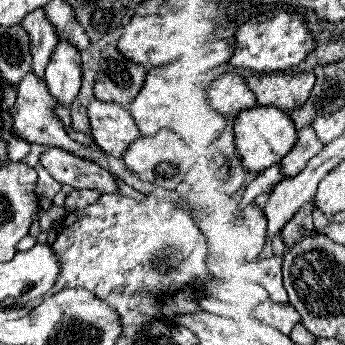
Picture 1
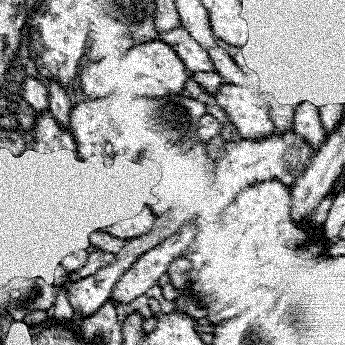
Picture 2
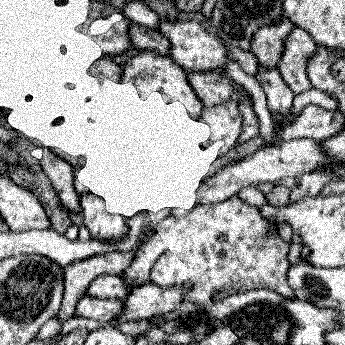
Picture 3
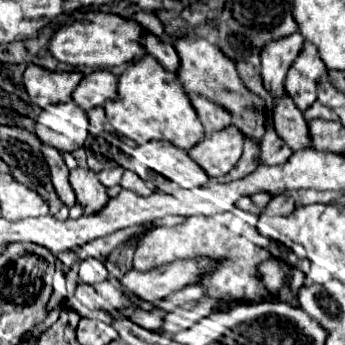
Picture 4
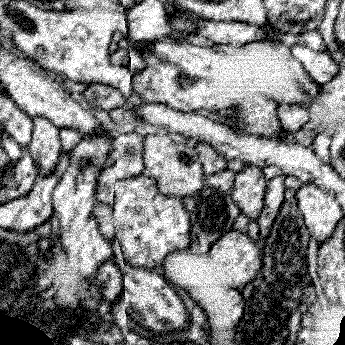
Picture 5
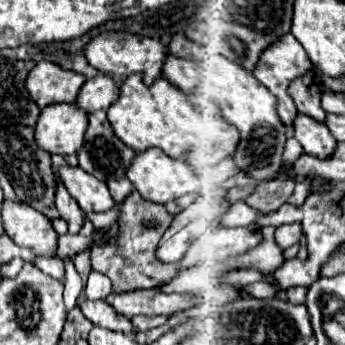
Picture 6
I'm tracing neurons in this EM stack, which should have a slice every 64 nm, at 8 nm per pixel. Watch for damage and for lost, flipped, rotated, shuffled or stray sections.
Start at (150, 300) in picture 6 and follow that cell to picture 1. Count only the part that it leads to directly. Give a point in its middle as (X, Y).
(284, 317)

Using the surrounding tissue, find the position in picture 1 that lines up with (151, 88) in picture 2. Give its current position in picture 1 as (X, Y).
(250, 140)

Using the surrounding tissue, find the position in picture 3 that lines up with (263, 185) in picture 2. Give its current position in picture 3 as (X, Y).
(158, 259)

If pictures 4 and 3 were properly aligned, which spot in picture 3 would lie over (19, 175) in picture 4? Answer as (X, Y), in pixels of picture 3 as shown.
(24, 188)

